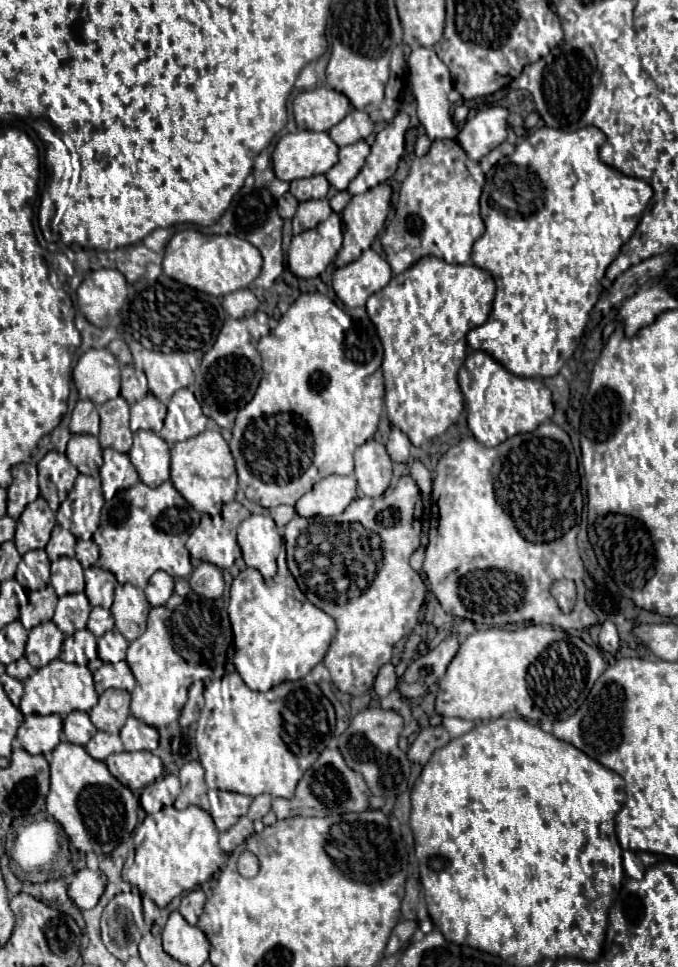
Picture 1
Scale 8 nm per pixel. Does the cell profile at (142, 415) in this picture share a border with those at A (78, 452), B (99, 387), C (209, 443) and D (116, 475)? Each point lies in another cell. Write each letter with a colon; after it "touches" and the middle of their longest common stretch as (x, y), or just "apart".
A: apart
B: apart
C: apart
D: apart

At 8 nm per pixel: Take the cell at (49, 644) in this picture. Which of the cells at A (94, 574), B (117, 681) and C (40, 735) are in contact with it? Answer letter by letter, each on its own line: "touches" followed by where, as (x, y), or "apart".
A: apart
B: apart
C: apart

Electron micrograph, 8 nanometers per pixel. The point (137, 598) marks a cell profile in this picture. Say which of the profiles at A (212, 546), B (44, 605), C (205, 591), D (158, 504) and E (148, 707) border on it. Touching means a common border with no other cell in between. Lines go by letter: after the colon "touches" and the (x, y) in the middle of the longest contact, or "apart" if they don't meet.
A: apart
B: apart
C: apart
D: touches (134, 585)
E: touches (145, 626)

